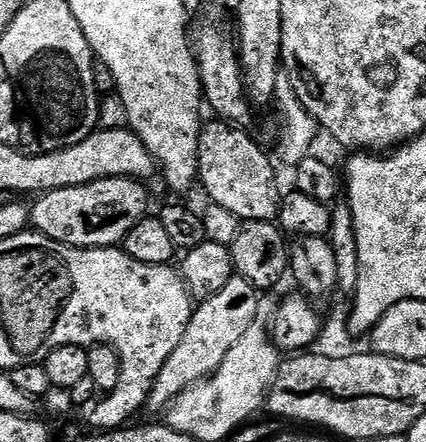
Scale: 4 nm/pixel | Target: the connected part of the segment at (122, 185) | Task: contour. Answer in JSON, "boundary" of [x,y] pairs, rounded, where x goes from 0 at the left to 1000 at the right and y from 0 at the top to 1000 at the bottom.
{"boundary":[[[232,405],[202,419],[106,432],[70,468],[70,505],[110,541],[150,550],[157,559],[272,559],[289,552],[296,527],[350,484],[340,416],[317,405]]]}

